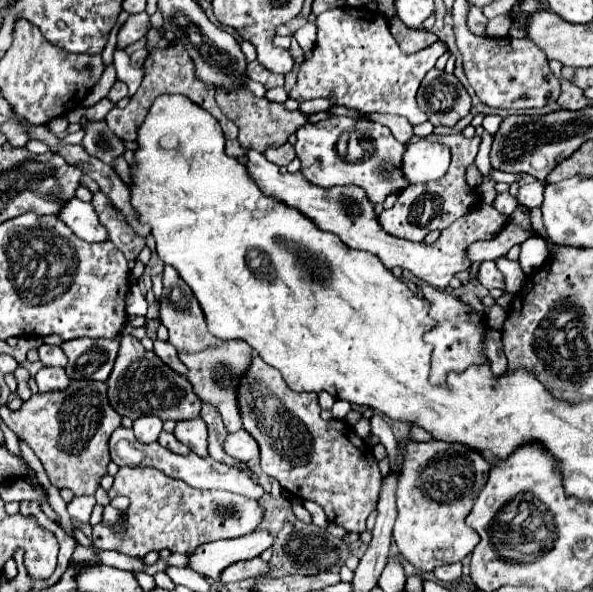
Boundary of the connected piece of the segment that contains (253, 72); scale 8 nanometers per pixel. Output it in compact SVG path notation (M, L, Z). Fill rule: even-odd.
M254 60L254 62L250 62L248 64L248 68L246 68L246 72L248 72L248 76L254 80L254 82L260 82L260 84L272 84L272 82L278 82L278 78L272 74L272 72L268 72L258 60Z

